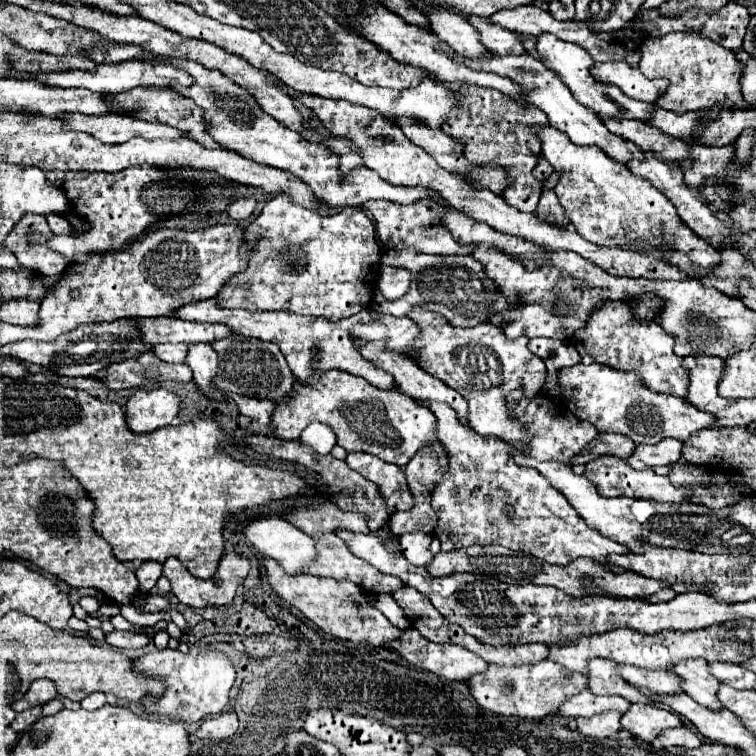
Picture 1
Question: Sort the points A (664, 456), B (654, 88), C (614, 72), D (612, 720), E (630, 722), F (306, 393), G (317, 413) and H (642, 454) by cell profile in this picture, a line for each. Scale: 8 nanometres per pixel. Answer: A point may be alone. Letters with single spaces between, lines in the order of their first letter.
A H
B C
D
E
F G

